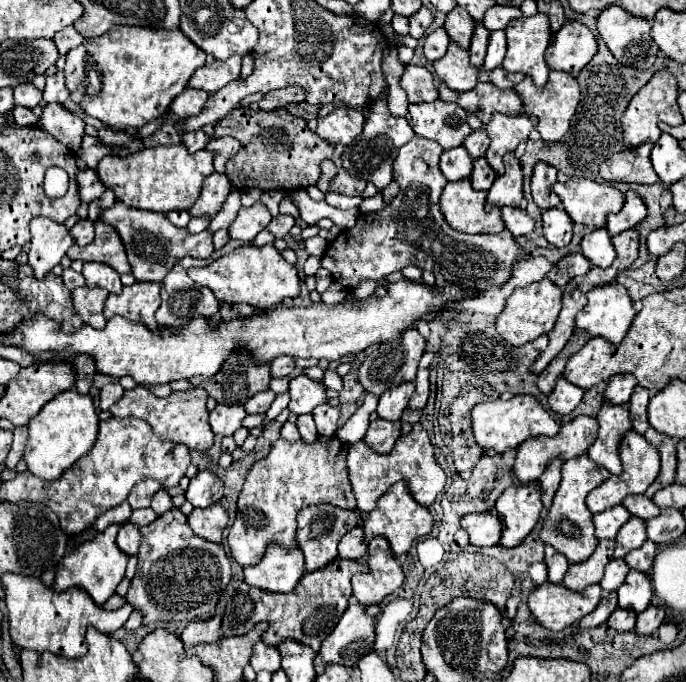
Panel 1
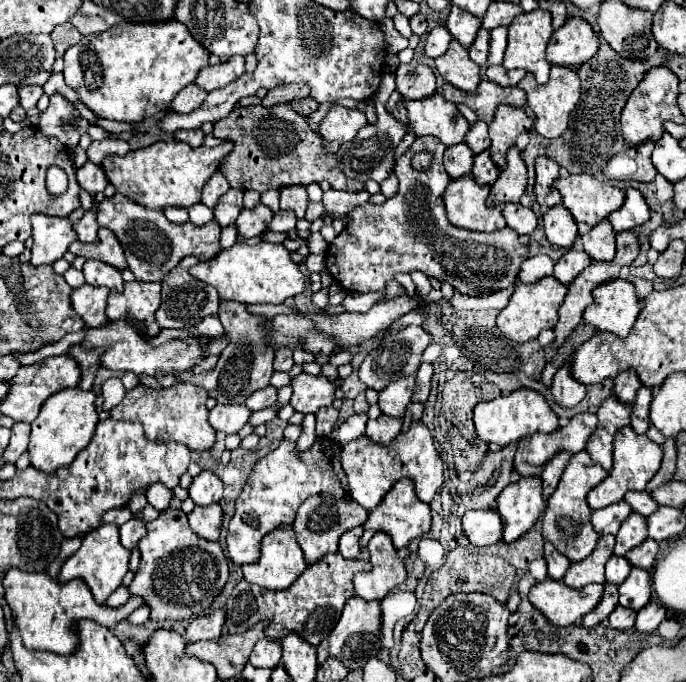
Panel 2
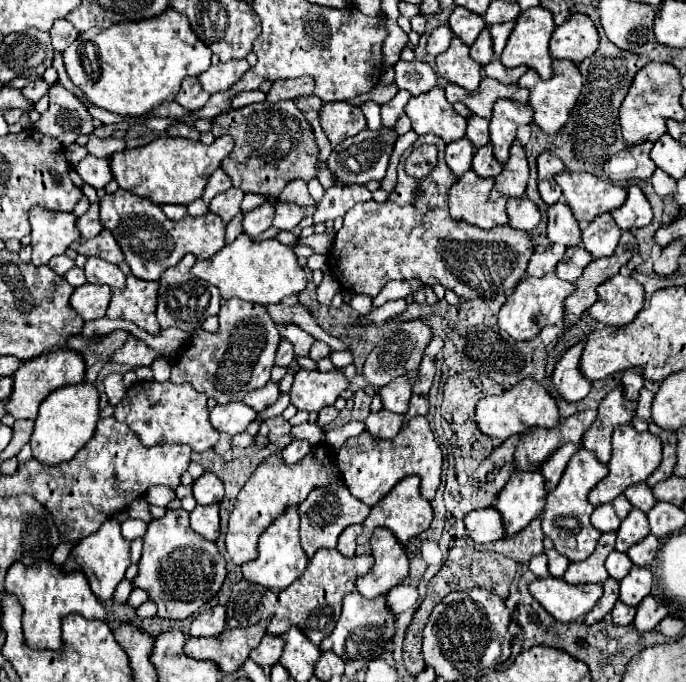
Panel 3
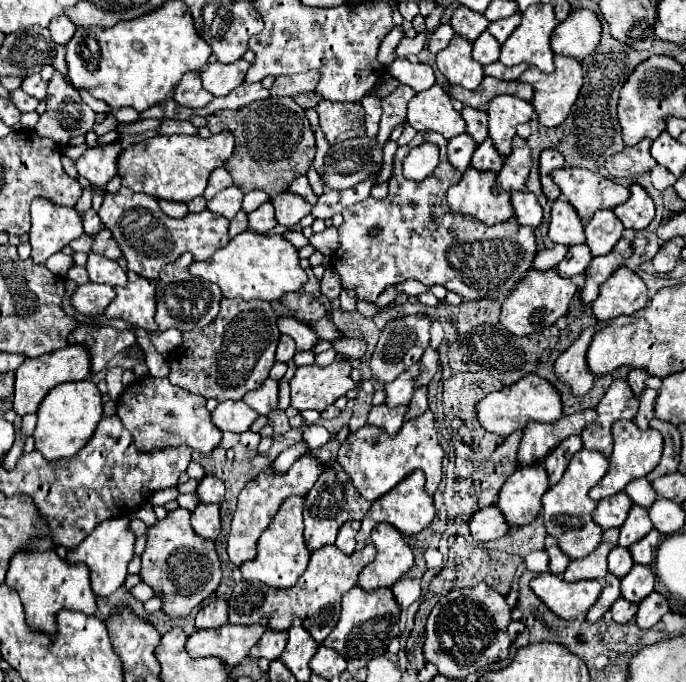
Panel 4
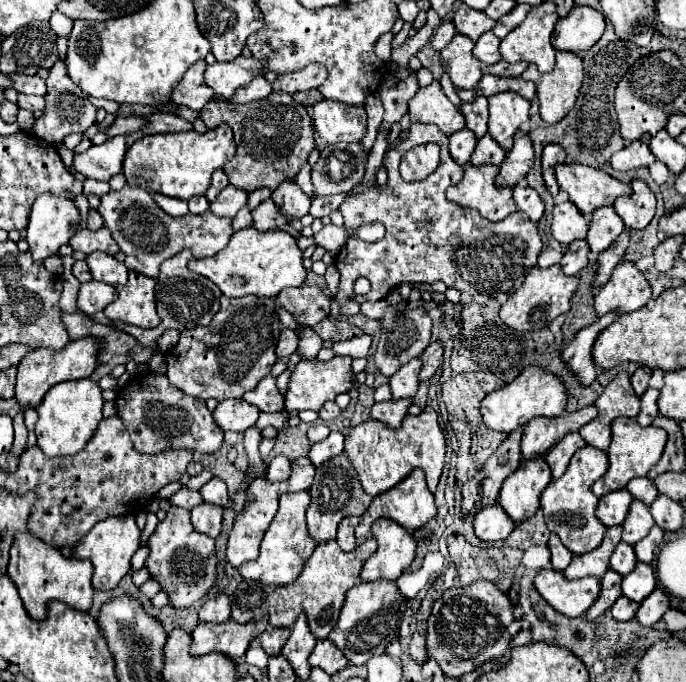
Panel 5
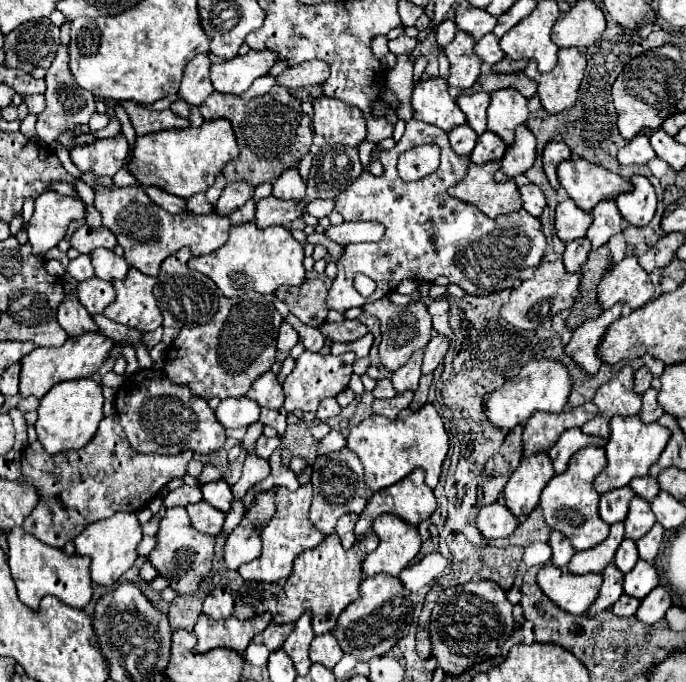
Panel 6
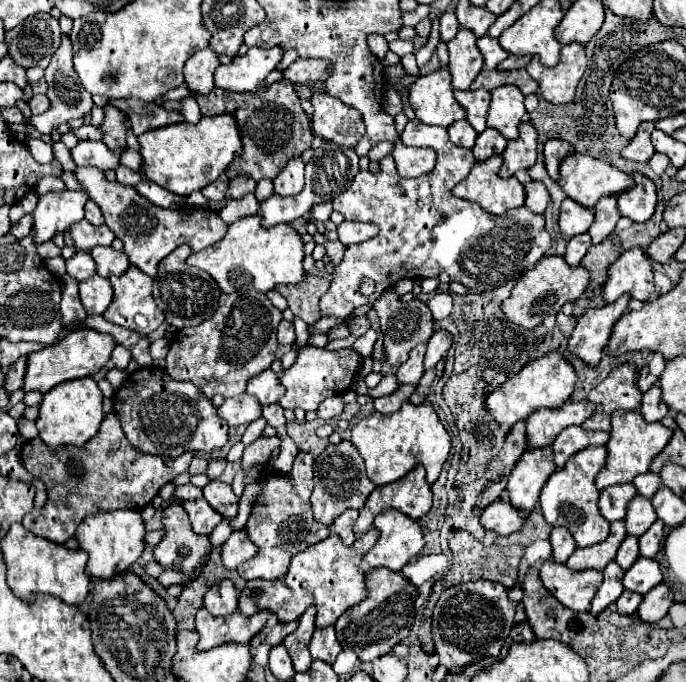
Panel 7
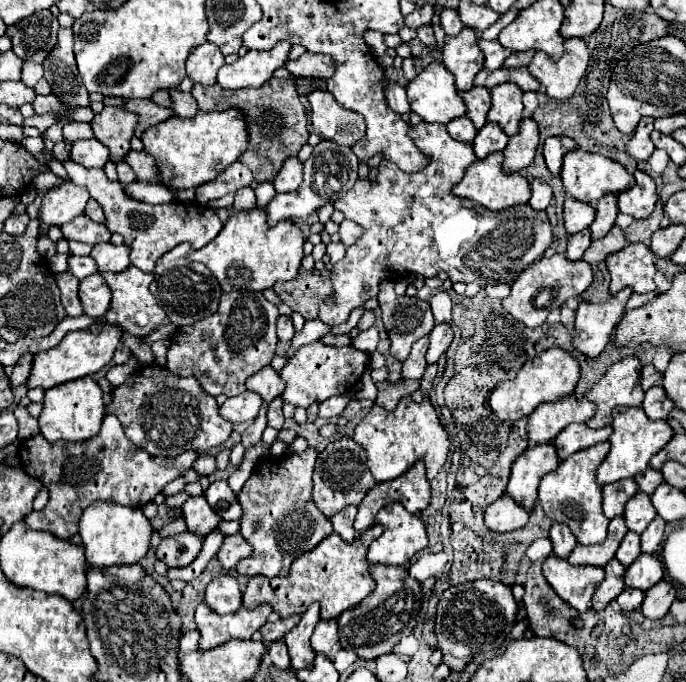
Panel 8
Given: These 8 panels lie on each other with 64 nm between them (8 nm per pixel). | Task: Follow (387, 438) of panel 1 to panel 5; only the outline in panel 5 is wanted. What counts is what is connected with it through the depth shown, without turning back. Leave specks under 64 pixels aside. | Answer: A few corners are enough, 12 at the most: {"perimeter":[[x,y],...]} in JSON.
{"perimeter":[[412,398],[376,402],[370,416],[398,428]]}

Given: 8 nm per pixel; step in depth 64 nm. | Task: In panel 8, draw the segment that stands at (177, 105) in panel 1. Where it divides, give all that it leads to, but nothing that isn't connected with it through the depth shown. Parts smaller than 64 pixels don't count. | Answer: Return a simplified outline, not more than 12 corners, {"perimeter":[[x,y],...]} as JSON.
{"perimeter":[[204,42],[186,60],[192,82],[210,86],[224,66],[216,44]]}

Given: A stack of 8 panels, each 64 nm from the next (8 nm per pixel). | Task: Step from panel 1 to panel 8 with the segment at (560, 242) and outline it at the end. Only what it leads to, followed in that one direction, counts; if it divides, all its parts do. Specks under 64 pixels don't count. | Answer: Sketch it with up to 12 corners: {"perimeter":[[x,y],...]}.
{"perimeter":[[574,198],[564,202],[568,234],[594,222],[594,208]]}

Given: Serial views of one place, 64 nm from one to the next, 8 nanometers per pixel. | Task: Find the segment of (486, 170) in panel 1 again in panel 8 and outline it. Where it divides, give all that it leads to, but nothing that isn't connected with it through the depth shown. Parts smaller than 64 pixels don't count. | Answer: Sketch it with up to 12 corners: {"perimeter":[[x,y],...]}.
{"perimeter":[[486,122],[474,138],[474,152],[484,158],[508,144],[496,122]]}

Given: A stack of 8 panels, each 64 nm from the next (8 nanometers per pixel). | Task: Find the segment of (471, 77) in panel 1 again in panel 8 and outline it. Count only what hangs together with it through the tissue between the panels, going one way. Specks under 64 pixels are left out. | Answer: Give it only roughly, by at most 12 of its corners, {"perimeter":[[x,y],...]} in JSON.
{"perimeter":[[476,32],[446,36],[442,62],[470,90],[484,68]]}

